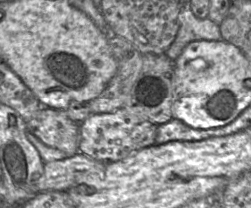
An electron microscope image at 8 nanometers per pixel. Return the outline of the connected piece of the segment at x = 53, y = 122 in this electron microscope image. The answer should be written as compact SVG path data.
M41 106L26 121L26 129L45 145L59 149L68 156L74 156L80 152L80 124L70 119L64 110Z

